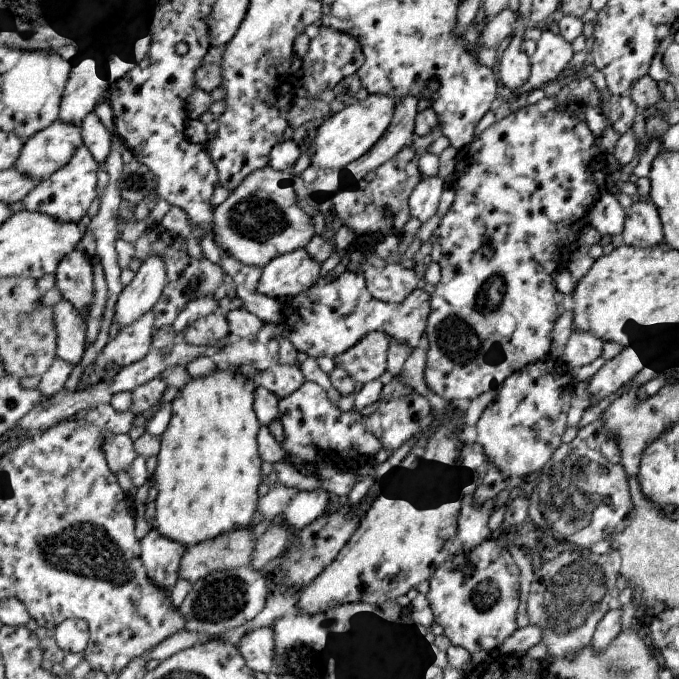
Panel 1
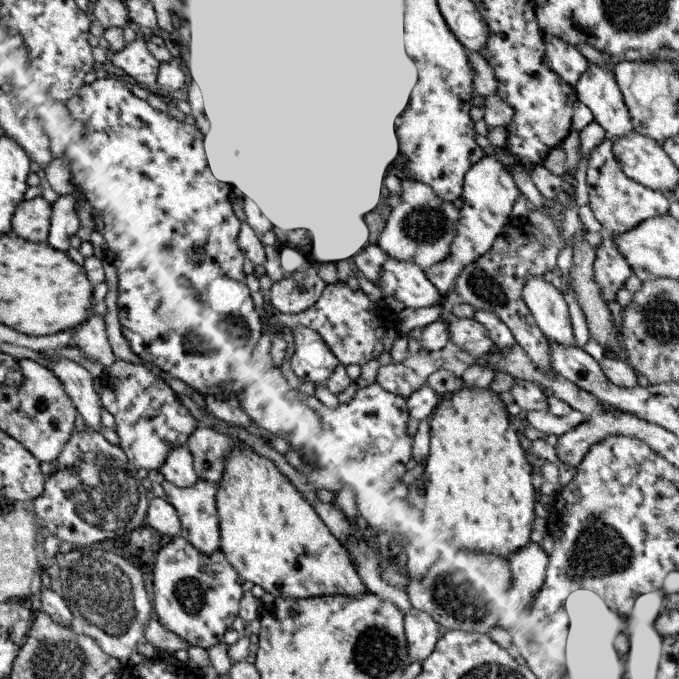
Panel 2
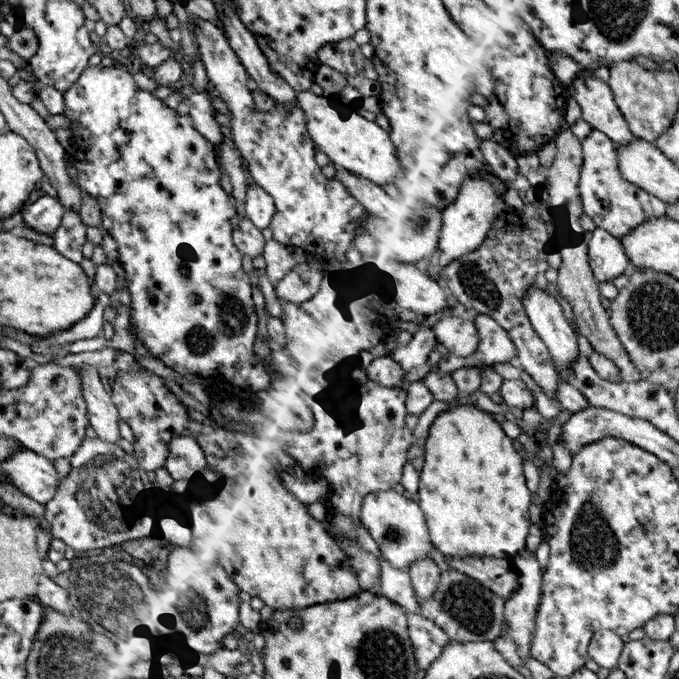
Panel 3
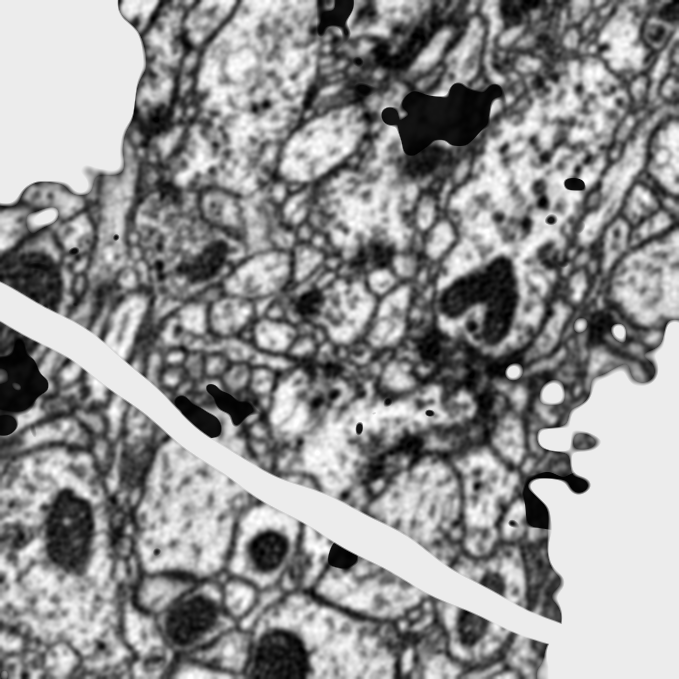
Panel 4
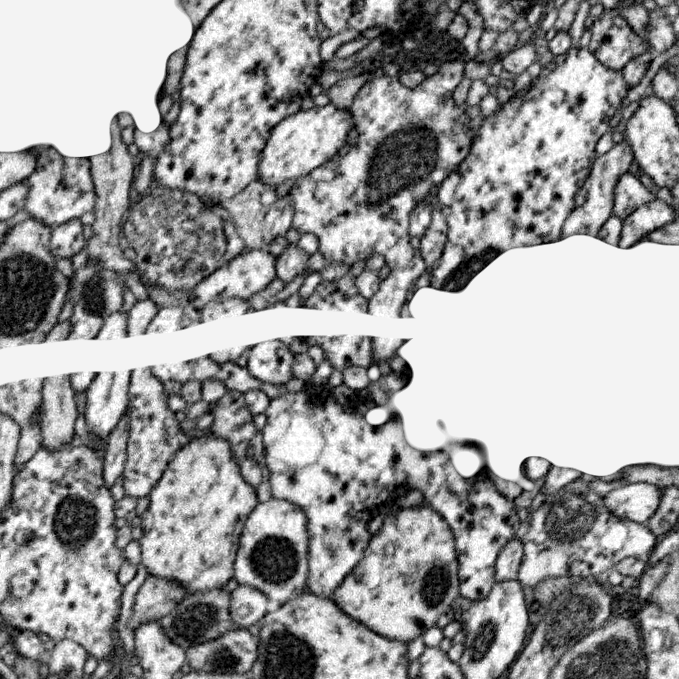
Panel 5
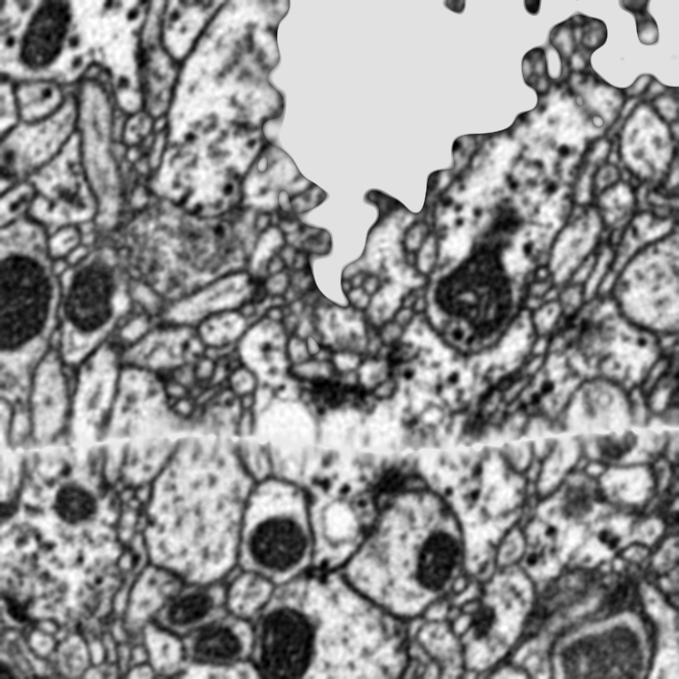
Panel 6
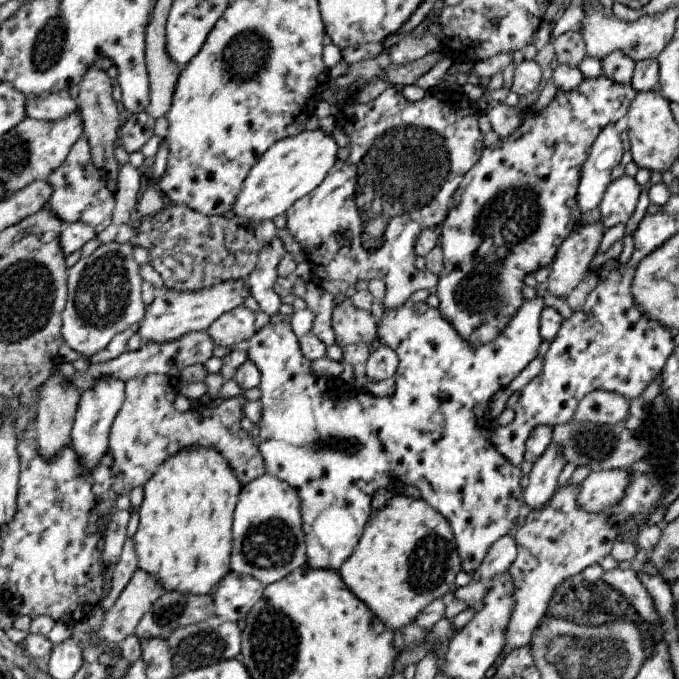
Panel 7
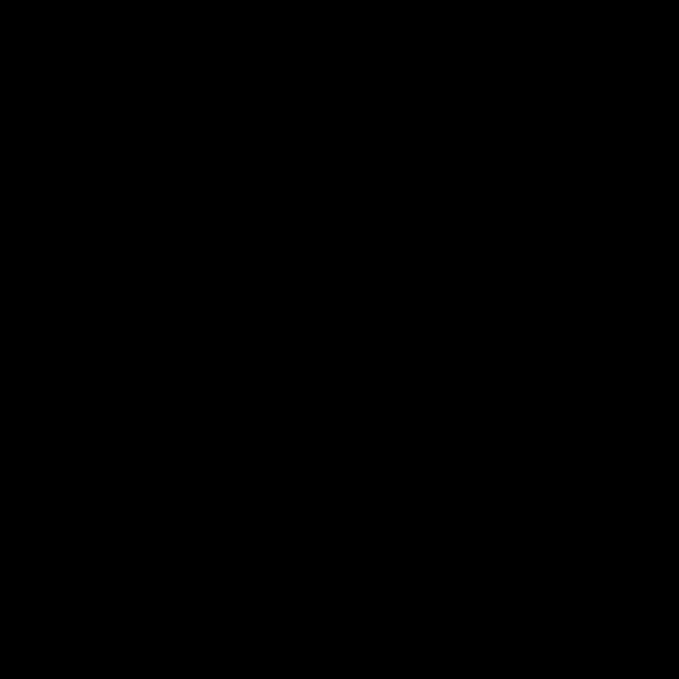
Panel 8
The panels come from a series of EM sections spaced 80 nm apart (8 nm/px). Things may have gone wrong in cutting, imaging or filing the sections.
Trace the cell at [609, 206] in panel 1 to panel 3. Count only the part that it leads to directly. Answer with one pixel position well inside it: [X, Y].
[72, 235]

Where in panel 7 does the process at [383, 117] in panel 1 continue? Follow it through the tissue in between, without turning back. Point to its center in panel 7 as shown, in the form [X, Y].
[296, 167]

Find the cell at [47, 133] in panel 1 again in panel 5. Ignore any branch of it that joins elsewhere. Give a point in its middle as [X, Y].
[9, 166]

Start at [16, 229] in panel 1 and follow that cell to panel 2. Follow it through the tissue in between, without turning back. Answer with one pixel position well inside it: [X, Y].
[659, 248]

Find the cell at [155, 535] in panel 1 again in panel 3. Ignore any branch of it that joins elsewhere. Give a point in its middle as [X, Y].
[519, 610]

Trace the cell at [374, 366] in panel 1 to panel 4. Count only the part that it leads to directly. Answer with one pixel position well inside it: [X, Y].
[389, 333]

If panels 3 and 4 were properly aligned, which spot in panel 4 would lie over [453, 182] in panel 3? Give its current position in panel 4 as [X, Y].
[228, 169]

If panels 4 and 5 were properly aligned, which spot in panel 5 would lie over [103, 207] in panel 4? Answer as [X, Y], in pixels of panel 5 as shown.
[94, 211]

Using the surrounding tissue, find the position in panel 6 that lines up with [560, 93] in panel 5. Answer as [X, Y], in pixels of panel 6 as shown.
[555, 111]

